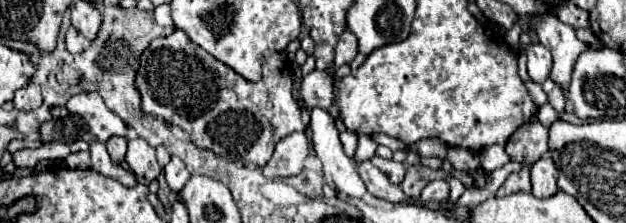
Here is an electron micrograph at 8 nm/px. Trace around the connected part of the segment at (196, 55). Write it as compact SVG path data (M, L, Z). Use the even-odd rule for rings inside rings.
M175 30L171 36L155 38L145 48L135 72L135 88L141 94L145 114L183 128L199 148L259 168L269 162L279 140L305 130L299 104L293 98L291 68L281 52L265 60L265 74L259 82L249 82L193 44L185 32Z

